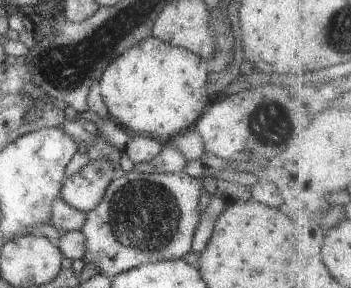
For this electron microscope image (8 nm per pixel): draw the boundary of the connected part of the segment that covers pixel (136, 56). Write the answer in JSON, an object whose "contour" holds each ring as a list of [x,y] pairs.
{"contour":[[[150,36],[112,60],[100,78],[99,88],[114,124],[132,135],[140,135],[143,132],[158,142],[168,142],[180,132],[191,129],[211,103],[211,88],[208,82],[211,71],[210,60]]]}

